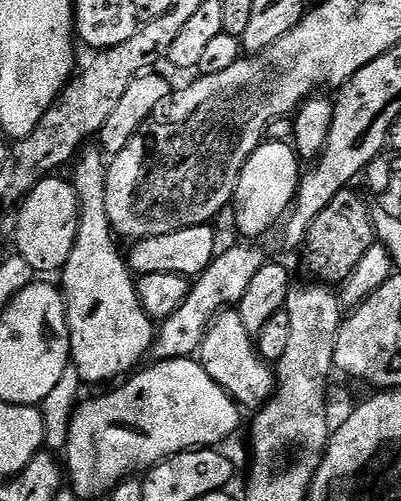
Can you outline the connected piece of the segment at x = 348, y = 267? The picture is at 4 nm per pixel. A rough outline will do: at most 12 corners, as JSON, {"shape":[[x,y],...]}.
{"shape":[[345,189],[302,244],[311,278],[343,284],[377,242],[368,203]]}

